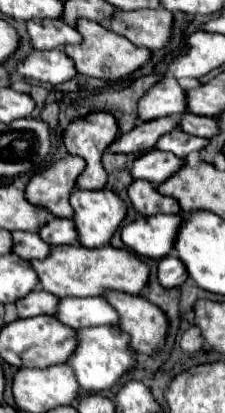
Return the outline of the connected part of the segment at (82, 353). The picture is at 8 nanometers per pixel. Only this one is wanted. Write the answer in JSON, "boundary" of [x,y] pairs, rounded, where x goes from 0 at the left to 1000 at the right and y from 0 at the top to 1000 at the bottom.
{"boundary":[[[436,787],[436,792],[356,792],[338,797],[338,845],[302,869],[302,884],[329,893],[338,923],[373,947],[462,947],[489,942],[551,898],[604,884],[596,860],[578,855],[569,811],[542,806],[524,792],[489,787]]]}

